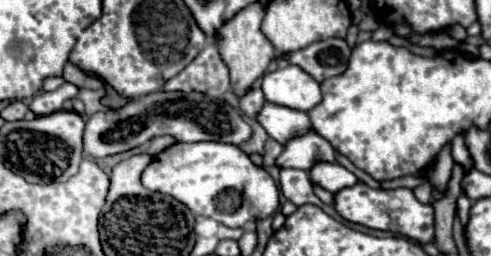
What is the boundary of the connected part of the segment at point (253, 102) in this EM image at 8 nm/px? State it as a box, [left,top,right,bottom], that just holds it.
[240,87,266,119]

